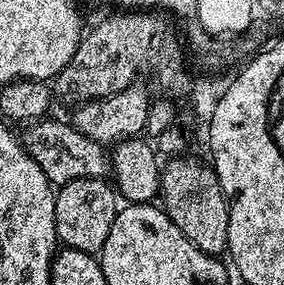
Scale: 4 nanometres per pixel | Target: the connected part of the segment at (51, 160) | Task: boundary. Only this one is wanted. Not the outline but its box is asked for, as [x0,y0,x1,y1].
[22,117,110,185]

